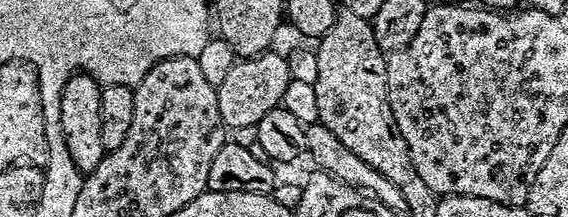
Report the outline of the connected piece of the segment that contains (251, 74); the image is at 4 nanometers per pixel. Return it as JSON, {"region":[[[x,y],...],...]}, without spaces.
{"region":[[[271,50],[269,52],[262,52],[259,56],[247,56],[245,58],[239,59],[232,66],[232,70],[228,70],[227,76],[224,77],[224,82],[220,82],[216,85],[218,89],[218,105],[220,106],[220,118],[222,119],[223,124],[226,125],[227,129],[234,130],[234,128],[250,128],[253,129],[260,122],[260,118],[264,118],[264,114],[268,114],[268,110],[279,107],[282,102],[282,95],[284,90],[288,86],[290,79],[290,67],[286,62],[286,56],[280,54],[277,56],[277,51]]]}

